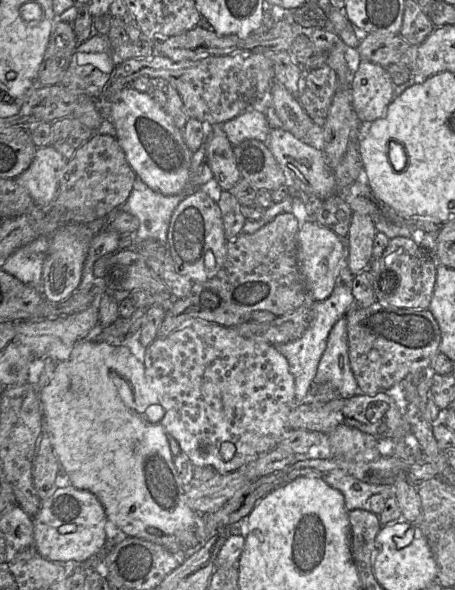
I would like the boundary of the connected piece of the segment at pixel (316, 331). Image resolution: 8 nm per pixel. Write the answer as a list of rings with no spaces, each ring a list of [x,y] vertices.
[[[339,236],[339,239],[343,246],[342,256],[344,257],[344,260],[340,259],[341,275],[339,276],[339,281],[332,293],[323,301],[307,300],[306,305],[311,309],[312,321],[300,338],[285,344],[274,345],[286,358],[289,364],[290,371],[294,378],[295,398],[297,403],[304,402],[307,399],[308,394],[314,385],[314,378],[317,373],[319,361],[326,348],[328,336],[332,327],[340,318],[345,316],[346,312],[353,307],[353,305],[355,305],[355,299],[350,287],[354,275],[351,273],[348,266],[349,242],[347,237]]]

